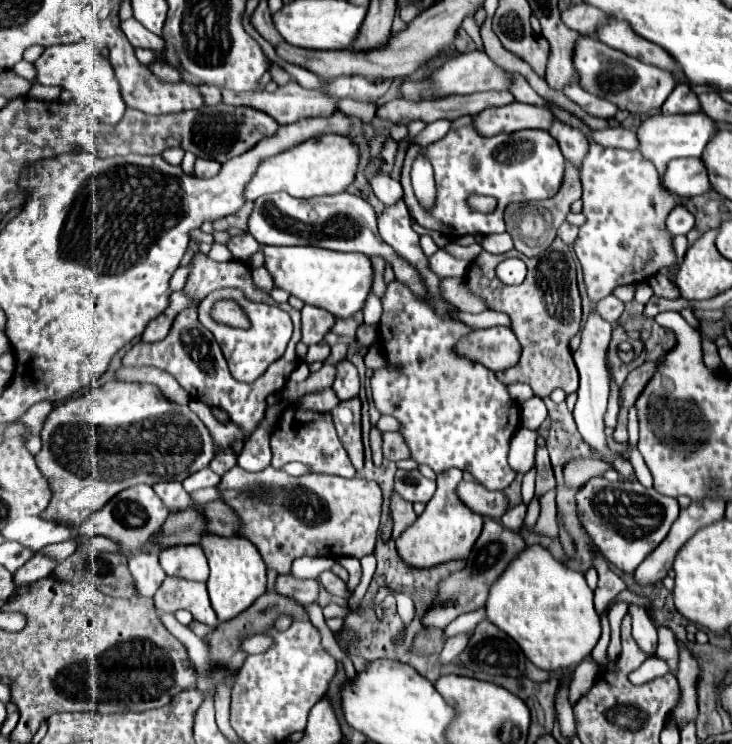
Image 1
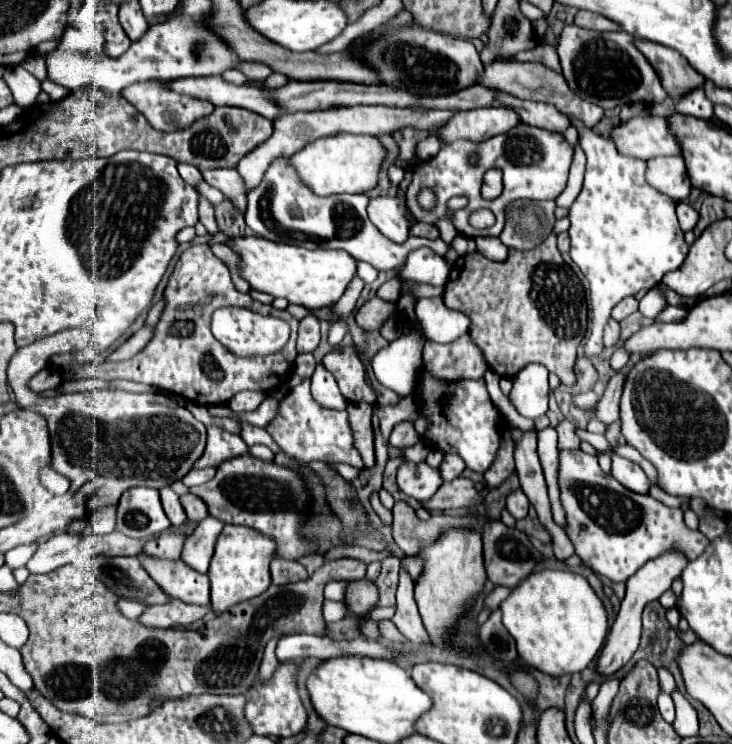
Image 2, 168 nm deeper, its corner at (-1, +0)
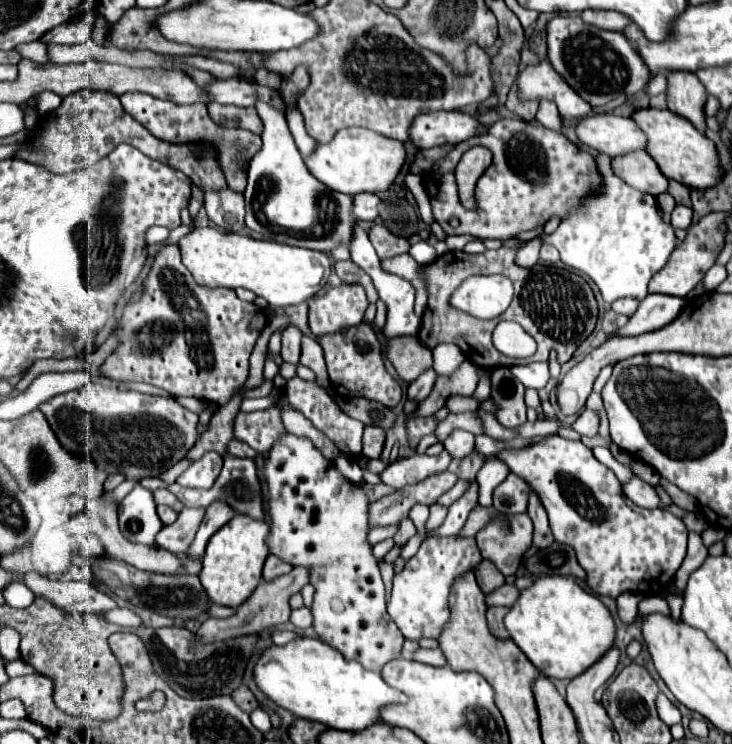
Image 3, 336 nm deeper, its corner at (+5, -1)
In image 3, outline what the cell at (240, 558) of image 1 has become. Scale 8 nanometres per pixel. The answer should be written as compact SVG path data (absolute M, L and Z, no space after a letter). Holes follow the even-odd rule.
M235 515L227 525L223 525L207 543L199 573L201 585L209 595L213 605L225 605L237 609L261 583L261 569L269 555L269 525L265 521L249 519L247 515Z

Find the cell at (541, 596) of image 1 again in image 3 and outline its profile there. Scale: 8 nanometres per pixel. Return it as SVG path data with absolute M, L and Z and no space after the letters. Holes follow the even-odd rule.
M547 575L523 589L505 615L505 627L515 645L551 679L573 679L591 667L615 641L615 623L609 609L587 593L573 577Z

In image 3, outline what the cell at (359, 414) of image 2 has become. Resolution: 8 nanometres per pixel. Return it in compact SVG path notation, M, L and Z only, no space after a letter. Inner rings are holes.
M367 425L363 433L363 455L369 459L377 459L381 455L383 441L385 441L385 431L381 427Z

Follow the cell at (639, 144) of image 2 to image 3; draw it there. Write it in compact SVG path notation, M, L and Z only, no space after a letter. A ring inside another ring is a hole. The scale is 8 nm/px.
M589 115L579 121L577 137L591 149L607 155L625 155L629 151L645 149L645 133L631 117L617 115Z

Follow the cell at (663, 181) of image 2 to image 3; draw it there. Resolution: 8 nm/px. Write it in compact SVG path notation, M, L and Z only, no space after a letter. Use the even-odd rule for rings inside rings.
M635 151L623 157L613 157L613 169L625 183L655 197L665 193L669 187L669 179L661 175L661 169L647 151Z

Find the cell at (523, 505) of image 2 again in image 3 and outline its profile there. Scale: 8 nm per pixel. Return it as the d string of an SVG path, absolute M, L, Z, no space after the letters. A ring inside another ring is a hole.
M509 473L507 479L493 491L493 507L505 515L525 513L527 497L529 497L527 483L521 477Z

